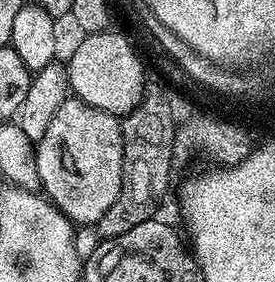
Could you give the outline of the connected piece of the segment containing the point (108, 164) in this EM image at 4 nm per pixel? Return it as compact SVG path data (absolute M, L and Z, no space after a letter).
M69 97L61 105L61 109L53 113L53 121L49 121L45 137L37 140L35 155L42 194L66 219L76 225L82 225L99 223L112 214L113 201L117 201L117 193L121 193L123 180L123 125L116 116L85 101Z

